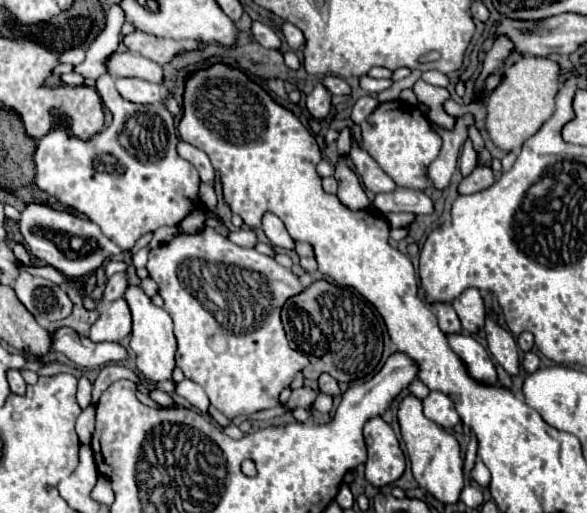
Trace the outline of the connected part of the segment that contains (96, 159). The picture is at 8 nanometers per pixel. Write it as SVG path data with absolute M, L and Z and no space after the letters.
M108 73L96 79L96 91L114 117L106 129L106 143L88 143L68 135L66 127L54 127L38 141L34 153L36 185L84 213L108 239L128 251L142 235L162 225L178 225L200 205L200 177L196 167L176 153L174 117L162 103L136 105L122 99Z

